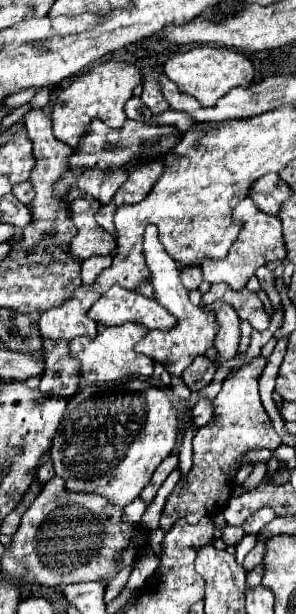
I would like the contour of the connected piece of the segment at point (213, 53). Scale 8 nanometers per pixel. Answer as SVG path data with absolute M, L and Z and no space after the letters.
M196 46L188 52L174 54L164 64L164 74L186 94L194 96L202 106L214 106L220 96L224 96L230 88L250 86L254 78L252 62L230 48L212 48L212 46Z

